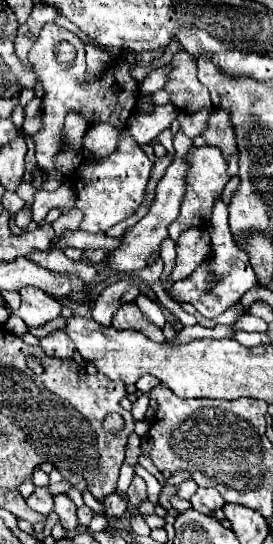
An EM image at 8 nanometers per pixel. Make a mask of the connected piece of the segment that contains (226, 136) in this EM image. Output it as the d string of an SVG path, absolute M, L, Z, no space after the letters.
M216 110L212 114L212 120L208 120L208 132L202 136L206 144L216 146L224 152L224 158L228 160L228 174L234 176L238 172L238 148L236 148L236 138L234 138L234 130L230 126L228 114L222 110Z

